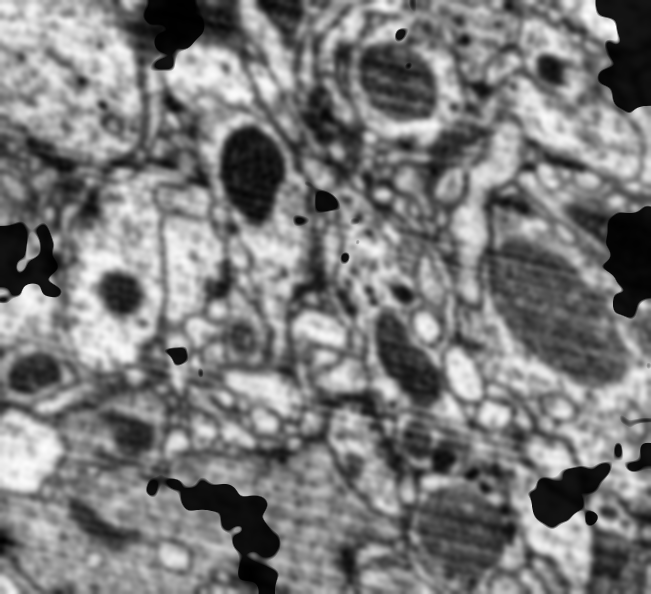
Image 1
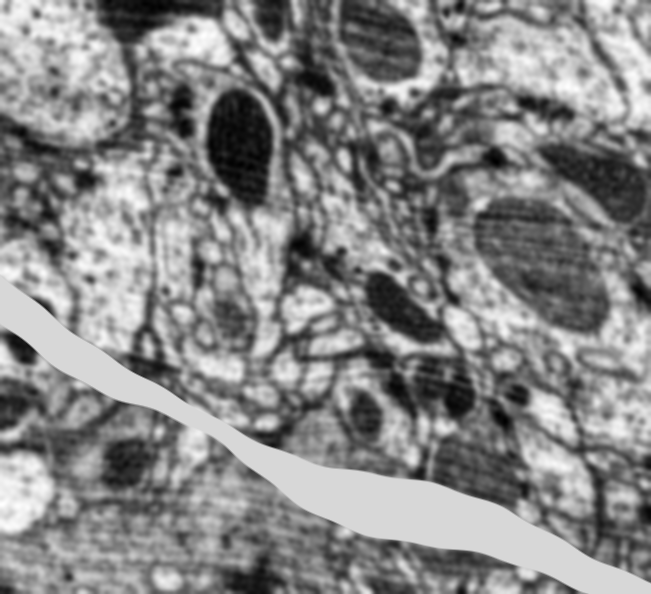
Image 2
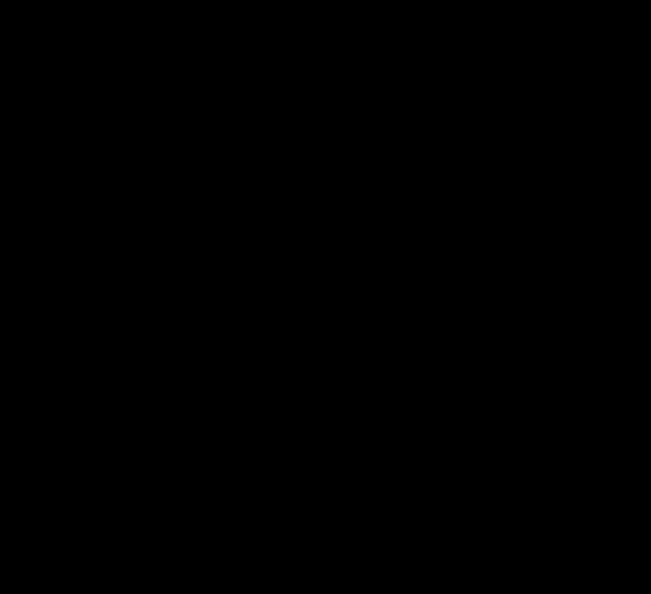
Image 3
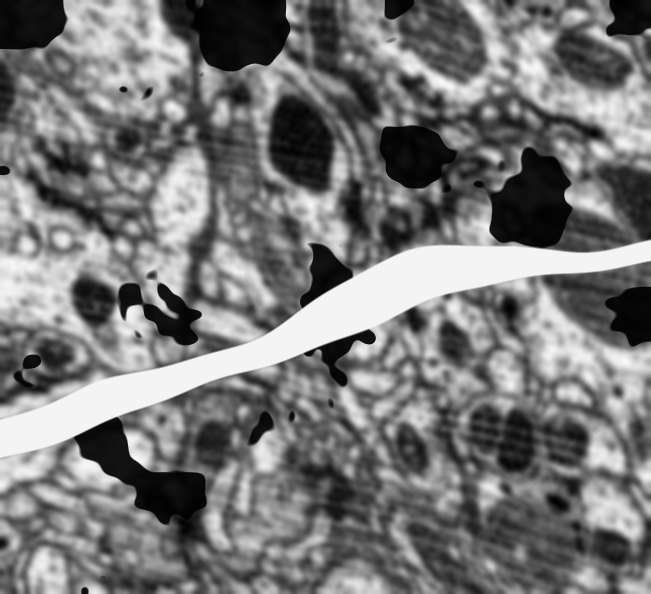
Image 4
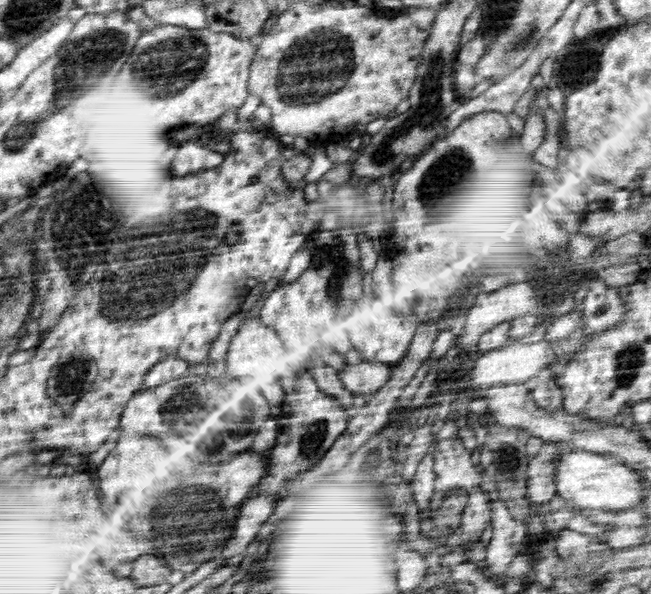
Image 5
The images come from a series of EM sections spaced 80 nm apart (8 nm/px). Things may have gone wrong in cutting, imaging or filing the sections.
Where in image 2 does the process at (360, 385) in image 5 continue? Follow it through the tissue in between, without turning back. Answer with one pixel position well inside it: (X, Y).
(343, 341)

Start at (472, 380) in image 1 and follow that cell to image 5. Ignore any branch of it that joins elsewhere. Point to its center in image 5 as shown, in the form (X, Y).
(254, 348)

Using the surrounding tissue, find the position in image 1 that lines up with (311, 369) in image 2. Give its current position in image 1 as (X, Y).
(310, 398)

